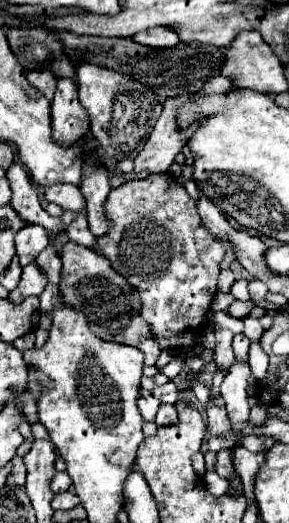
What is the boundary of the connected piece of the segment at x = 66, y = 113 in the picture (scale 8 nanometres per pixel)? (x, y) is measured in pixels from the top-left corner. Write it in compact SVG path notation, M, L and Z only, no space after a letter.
M59 79L55 99L51 103L53 139L57 143L75 143L89 131L89 115L77 99L77 85L71 79Z

